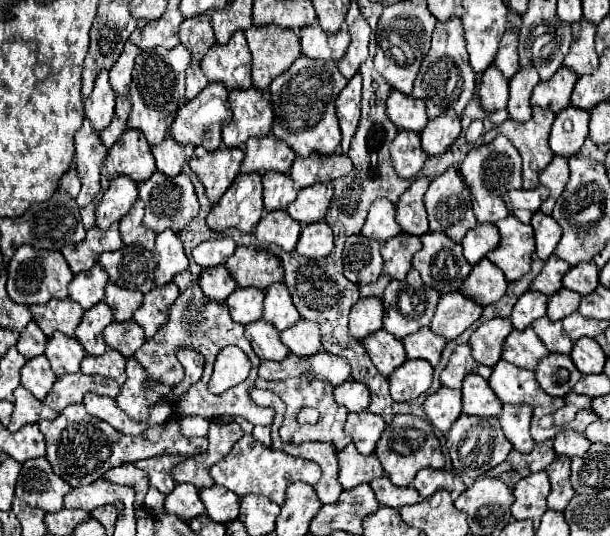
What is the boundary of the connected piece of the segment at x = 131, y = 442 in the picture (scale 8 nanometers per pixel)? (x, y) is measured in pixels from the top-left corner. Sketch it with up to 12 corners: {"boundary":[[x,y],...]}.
{"boundary":[[71,404],[41,420],[47,460],[71,488],[119,464],[197,456],[179,420],[121,434]]}

